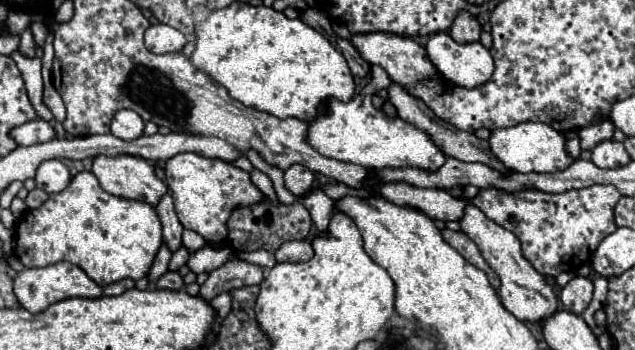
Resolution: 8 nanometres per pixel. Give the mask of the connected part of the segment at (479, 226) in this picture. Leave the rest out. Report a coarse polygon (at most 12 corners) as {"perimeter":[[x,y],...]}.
{"perimeter":[[469,205],[459,221],[499,275],[519,321],[555,315],[557,297],[519,239]]}

